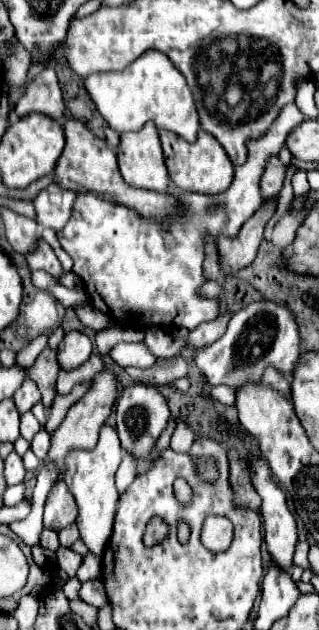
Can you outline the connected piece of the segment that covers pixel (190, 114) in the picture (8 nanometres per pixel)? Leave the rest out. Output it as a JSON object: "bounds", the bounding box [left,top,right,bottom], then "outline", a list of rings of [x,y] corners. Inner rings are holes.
{"bounds":[84,51,200,143],"outline":[[[146,51],[124,71],[90,75],[84,79],[84,87],[104,121],[118,133],[138,131],[144,123],[154,121],[158,129],[174,131],[190,143],[196,141],[200,123],[192,93],[180,71],[160,51]]]}

